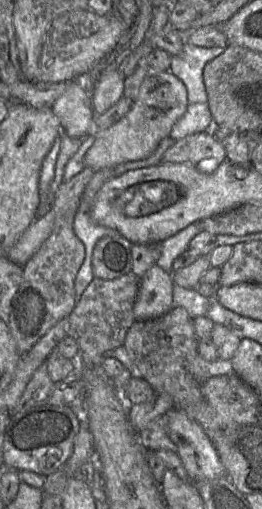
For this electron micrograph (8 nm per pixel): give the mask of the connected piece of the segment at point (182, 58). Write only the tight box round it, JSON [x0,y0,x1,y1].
[170,42,225,104]

